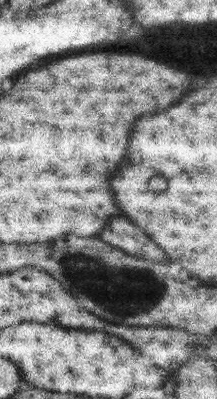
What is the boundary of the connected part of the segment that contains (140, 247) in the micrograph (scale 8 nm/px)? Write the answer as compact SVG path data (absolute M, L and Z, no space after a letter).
M113 218L98 232L96 238L131 256L153 262L169 262L169 258L153 244L133 222Z

